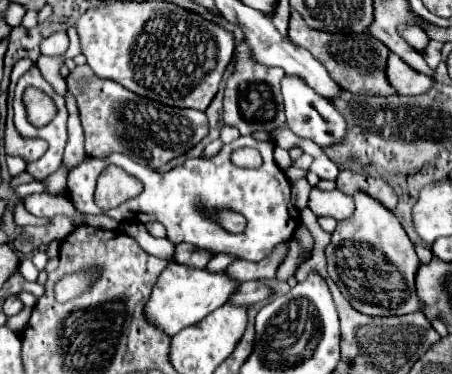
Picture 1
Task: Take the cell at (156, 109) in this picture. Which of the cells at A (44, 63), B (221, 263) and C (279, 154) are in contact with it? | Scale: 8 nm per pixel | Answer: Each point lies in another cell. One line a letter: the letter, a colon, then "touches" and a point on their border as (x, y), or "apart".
A: touches (66, 85)
B: apart
C: apart

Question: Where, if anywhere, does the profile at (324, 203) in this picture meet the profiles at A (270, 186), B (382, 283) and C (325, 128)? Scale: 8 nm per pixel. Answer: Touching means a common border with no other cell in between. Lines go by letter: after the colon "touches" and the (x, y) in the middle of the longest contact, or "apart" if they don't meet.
A: apart
B: touches (354, 209)
C: apart

